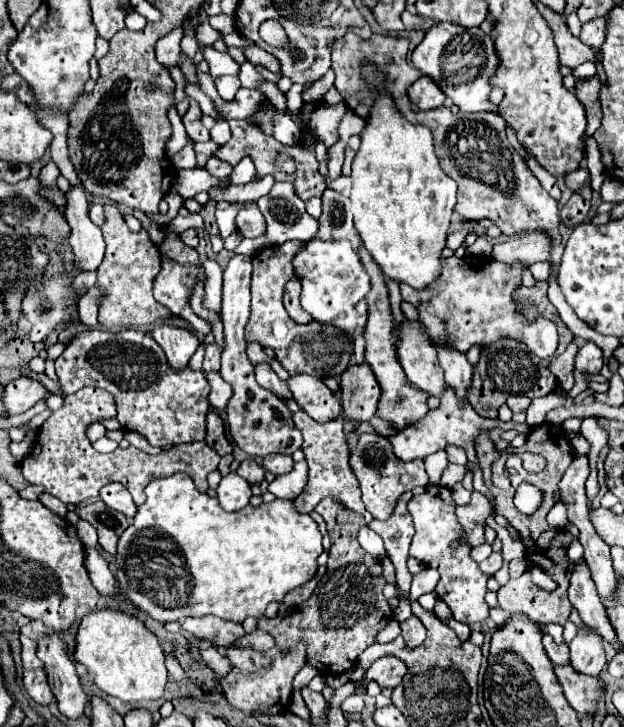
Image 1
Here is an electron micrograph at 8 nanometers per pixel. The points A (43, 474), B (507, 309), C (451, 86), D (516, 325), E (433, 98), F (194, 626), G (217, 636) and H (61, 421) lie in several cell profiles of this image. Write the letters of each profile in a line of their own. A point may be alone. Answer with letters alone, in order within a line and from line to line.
A H
B D
C
E
F G

